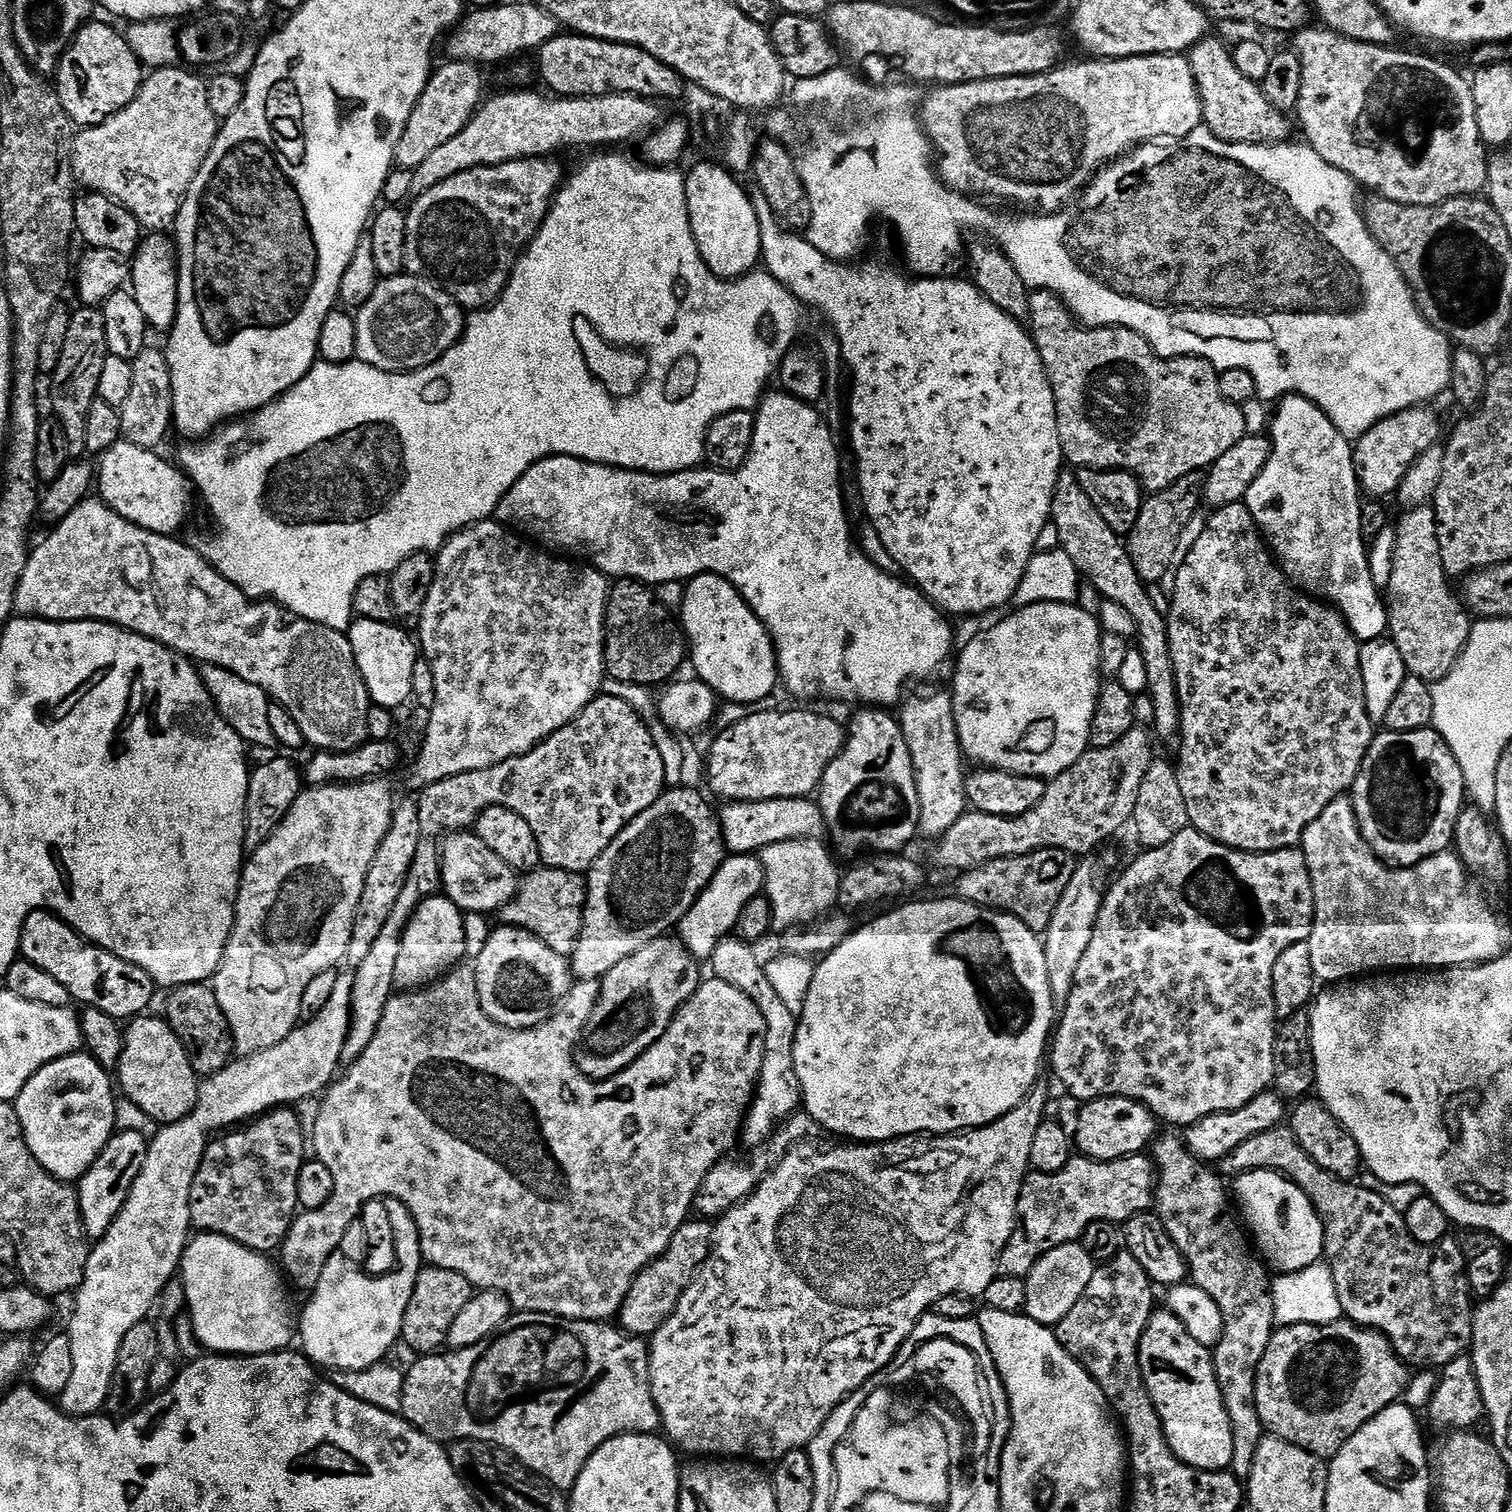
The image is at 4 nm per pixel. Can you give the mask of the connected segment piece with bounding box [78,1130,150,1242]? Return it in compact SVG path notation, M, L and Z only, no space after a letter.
M117 1131L104 1148L102 1154L89 1168L85 1176L78 1181L80 1193L80 1213L84 1229L89 1241L99 1242L110 1230L114 1218L126 1206L126 1198L130 1198L130 1190L142 1174L142 1166L146 1166L146 1154L150 1140L140 1132Z

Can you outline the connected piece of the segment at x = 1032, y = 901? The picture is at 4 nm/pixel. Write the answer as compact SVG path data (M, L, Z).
M1043 848L1030 854L1014 858L998 858L980 864L968 872L959 873L956 884L959 899L968 904L977 904L979 908L991 908L994 912L1005 912L1008 916L1018 918L1031 932L1042 934L1058 910L1058 902L1070 878L1074 878L1078 860L1071 852L1057 848Z

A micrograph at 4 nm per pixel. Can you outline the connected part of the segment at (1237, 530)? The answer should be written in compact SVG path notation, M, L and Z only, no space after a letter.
M1247 503L1227 504L1208 516L1208 525L1187 556L1179 561L1174 580L1175 576L1172 609L1166 612L1170 658L1174 660L1180 699L1180 757L1175 757L1174 763L1178 786L1182 786L1182 798L1186 798L1189 825L1219 844L1236 848L1239 852L1277 852L1283 848L1296 848L1303 841L1304 831L1320 817L1322 810L1326 810L1330 802L1341 799L1351 789L1372 745L1374 722L1366 710L1360 665L1361 641L1356 639L1348 628L1348 621L1335 608L1313 598L1288 579L1285 569L1266 547L1265 537L1256 527L1256 519L1250 514Z

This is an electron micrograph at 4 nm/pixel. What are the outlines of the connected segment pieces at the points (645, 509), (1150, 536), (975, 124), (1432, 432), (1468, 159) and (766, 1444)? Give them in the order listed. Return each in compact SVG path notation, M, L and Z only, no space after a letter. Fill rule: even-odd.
M783 390L775 391L769 391L755 409L754 442L746 462L738 470L717 472L715 468L697 466L687 472L653 474L611 468L573 456L547 456L537 464L532 464L530 470L526 470L526 474L522 474L522 478L514 482L511 490L498 502L495 519L553 554L577 552L580 555L577 557L583 558L609 578L638 580L641 584L649 586L672 586L677 582L687 582L693 576L721 576L736 587L738 594L750 606L750 610L754 610L754 614L770 634L772 645L776 647L778 676L783 687L784 684L788 687L790 695L797 696L800 700L825 696L828 700L845 700L848 704L860 703L860 706L875 706L880 710L891 709L891 704L901 703L905 695L904 683L907 680L924 680L927 676L936 676L940 667L947 662L948 655L950 660L953 655L952 628L943 620L945 617L941 609L933 604L919 587L905 582L899 575L883 572L854 543L854 530L848 526L848 514L844 510L844 492L840 489L840 452L836 449L836 440L832 437L827 422L812 409L815 407L809 401L789 396Z
M1196 474L1166 486L1166 490L1151 493L1145 499L1138 518L1126 537L1130 562L1134 562L1134 570L1138 570L1145 584L1155 586L1159 580L1164 580L1167 576L1169 579L1178 560L1178 542L1182 538L1182 530L1186 530L1190 518L1201 511L1203 500L1204 480Z
M1173 54L1170 56L1131 56L1121 60L1103 58L1085 59L1085 64L1068 64L1057 66L1051 72L1041 76L1015 76L1014 78L998 78L997 80L979 80L965 84L950 84L937 87L929 96L925 95L918 115L924 132L928 135L935 155L938 157L938 175L948 187L966 196L984 198L993 196L996 200L1009 200L1012 204L1021 204L1021 209L1036 210L1047 214L1061 211L1071 205L1080 193L1092 183L1097 172L1109 162L1120 159L1141 144L1153 142L1179 142L1189 136L1195 128L1204 124L1204 107L1196 79L1192 73L1192 61L1187 55Z
M1432 406L1407 408L1397 416L1378 422L1366 430L1366 434L1358 437L1352 450L1356 479L1360 481L1361 489L1372 498L1395 497L1410 466L1414 466L1414 462L1418 462L1426 450L1437 447L1440 443L1440 424L1436 421L1436 412Z
M1309 26L1303 32L1295 33L1294 51L1300 55L1302 62L1302 94L1298 98L1294 109L1295 115L1300 115L1300 124L1304 127L1303 139L1310 147L1330 166L1342 170L1356 181L1361 189L1369 188L1369 193L1385 196L1399 204L1413 204L1414 206L1430 206L1441 204L1447 200L1457 200L1459 196L1475 197L1483 193L1488 186L1489 149L1484 143L1484 138L1478 128L1478 110L1474 102L1474 90L1469 77L1463 76L1456 68L1435 60L1432 56L1423 56L1420 52L1399 52L1399 47L1385 46L1382 44L1367 44L1340 36L1337 32L1330 32L1323 26Z
M1037 1086L1028 1093L1026 1099L1023 1100L1019 1106L1014 1110L1010 1110L1010 1114L998 1118L993 1124L988 1125L986 1128L974 1128L963 1134L921 1134L918 1136L899 1136L896 1140L868 1143L840 1142L837 1143L840 1144L837 1148L819 1148L818 1145L812 1144L816 1142L801 1142L797 1144L796 1147L785 1156L784 1161L781 1162L778 1167L773 1168L772 1171L768 1173L768 1177L752 1191L751 1196L746 1197L741 1204L734 1205L734 1207L728 1212L725 1212L723 1216L715 1221L712 1234L712 1249L708 1255L708 1261L704 1264L704 1267L700 1269L696 1279L692 1281L691 1286L682 1294L682 1298L678 1302L678 1306L674 1310L672 1317L670 1317L670 1319L668 1319L668 1321L656 1331L655 1336L651 1337L650 1347L648 1349L647 1381L652 1385L652 1397L660 1411L660 1422L663 1431L665 1433L668 1431L668 1433L666 1433L667 1439L671 1441L681 1453L683 1453L682 1451L689 1452L689 1454L692 1455L692 1458L747 1458L752 1462L761 1462L760 1460L775 1462L781 1460L786 1454L807 1449L808 1443L820 1433L822 1426L828 1421L830 1414L836 1411L837 1406L839 1406L842 1401L847 1400L853 1392L856 1392L862 1387L872 1375L878 1375L879 1372L883 1372L885 1368L889 1367L889 1365L895 1361L896 1353L899 1352L902 1345L906 1342L906 1338L914 1330L916 1323L919 1322L923 1316L929 1315L930 1310L935 1309L936 1303L939 1302L939 1300L946 1298L947 1296L967 1296L969 1298L983 1297L986 1286L990 1286L990 1282L994 1282L997 1278L1000 1255L1002 1254L1002 1250L1010 1242L1010 1238L1016 1229L1016 1207L1018 1206L1018 1198L1020 1197L1020 1188L1023 1186L1024 1177L1030 1168L1028 1163L1028 1159L1030 1158L1030 1145L1034 1143L1034 1134L1038 1134L1038 1126L1042 1126L1045 1122L1046 1113L1044 1113L1044 1111L1046 1111L1047 1108L1048 1092L1043 1086ZM956 1148L990 1148L990 1156L996 1154L996 1160L998 1160L994 1166L990 1166L990 1168L984 1170L984 1172L988 1172L988 1174L992 1176L992 1180L990 1180L988 1184L984 1184L980 1190L976 1190L978 1196L974 1198L974 1208L972 1208L972 1212L966 1212L966 1210L964 1210L964 1208L968 1206L968 1198L964 1200L966 1190L962 1188L962 1176L960 1176L962 1172L966 1172L966 1170L970 1170L970 1168L968 1168L968 1166L966 1166L966 1168L964 1168L964 1166L958 1168L958 1160L962 1162L962 1156L960 1156L960 1158L954 1156L954 1154L956 1154ZM922 1184L924 1184L924 1194L928 1194L928 1196L948 1196L948 1198L956 1198L956 1202L954 1202L950 1208L956 1210L956 1212L962 1212L962 1222L958 1220L956 1226L954 1226L944 1238L940 1238L940 1240L936 1240L936 1242L928 1242L928 1240L920 1240L920 1238L916 1238L916 1236L914 1236L914 1234L912 1234L912 1232L900 1222L900 1218L902 1218L902 1216L900 1216L900 1206L902 1206L900 1202L922 1202Z

